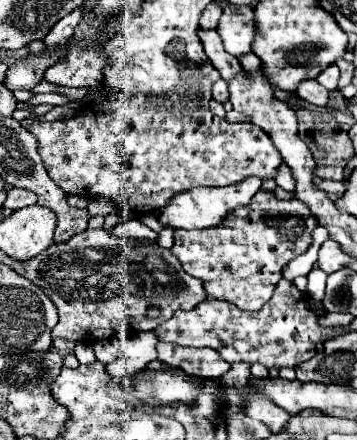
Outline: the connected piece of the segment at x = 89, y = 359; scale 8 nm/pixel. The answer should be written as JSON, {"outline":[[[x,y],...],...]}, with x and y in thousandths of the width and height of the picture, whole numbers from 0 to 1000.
{"outline":[[[216,780],[210,784],[210,811],[216,811],[216,820],[221,825],[261,825],[266,820],[266,798],[261,798],[261,789],[255,784],[244,784],[244,780]]]}

